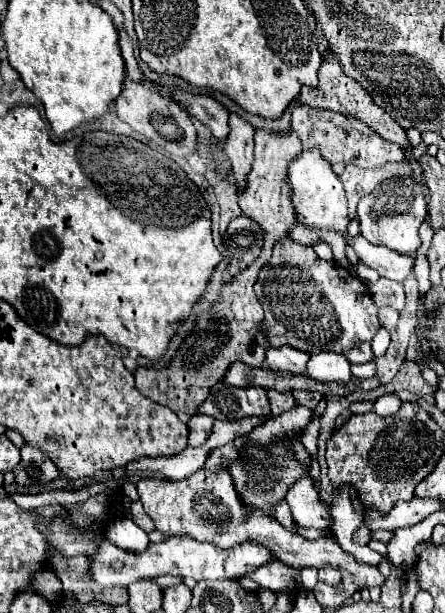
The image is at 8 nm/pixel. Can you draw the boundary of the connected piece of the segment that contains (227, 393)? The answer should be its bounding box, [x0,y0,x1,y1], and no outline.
[197,383,269,421]

